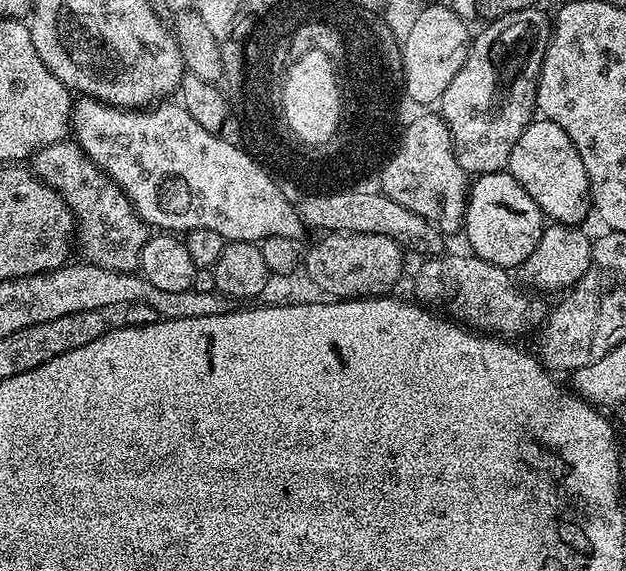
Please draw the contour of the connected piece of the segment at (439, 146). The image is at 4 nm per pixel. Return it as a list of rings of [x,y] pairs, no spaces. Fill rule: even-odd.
[[[424,111],[421,117],[412,117],[393,151],[391,165],[382,171],[390,199],[426,219],[441,234],[459,234],[464,227],[464,210],[470,192],[470,177],[458,163],[452,149],[452,136],[448,125],[436,111]]]

